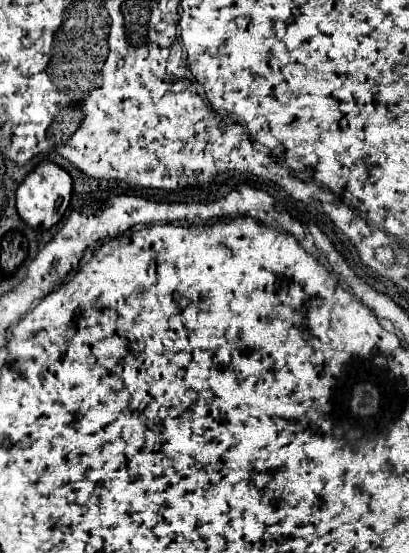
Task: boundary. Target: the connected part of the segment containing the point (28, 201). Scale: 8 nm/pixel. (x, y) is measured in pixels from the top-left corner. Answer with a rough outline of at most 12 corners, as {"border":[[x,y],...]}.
{"border":[[43,160],[17,190],[17,212],[47,230],[71,200],[69,172]]}

